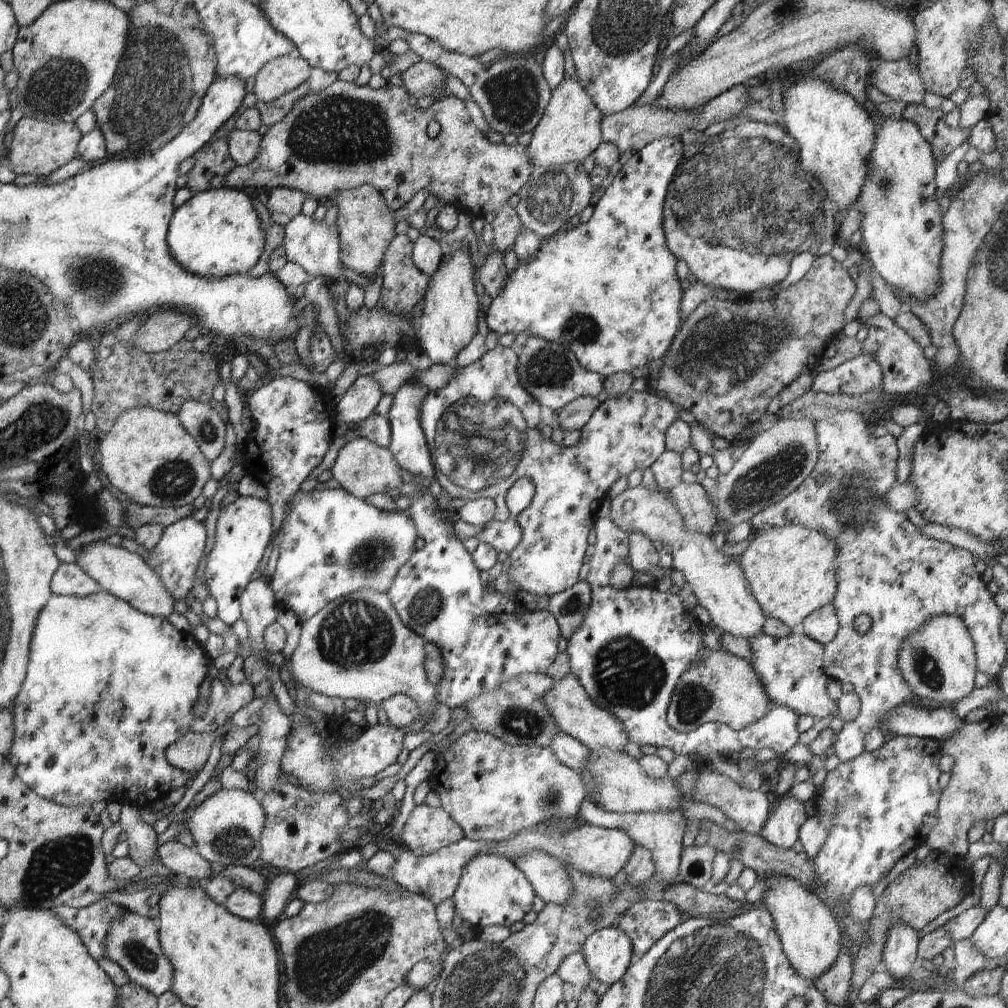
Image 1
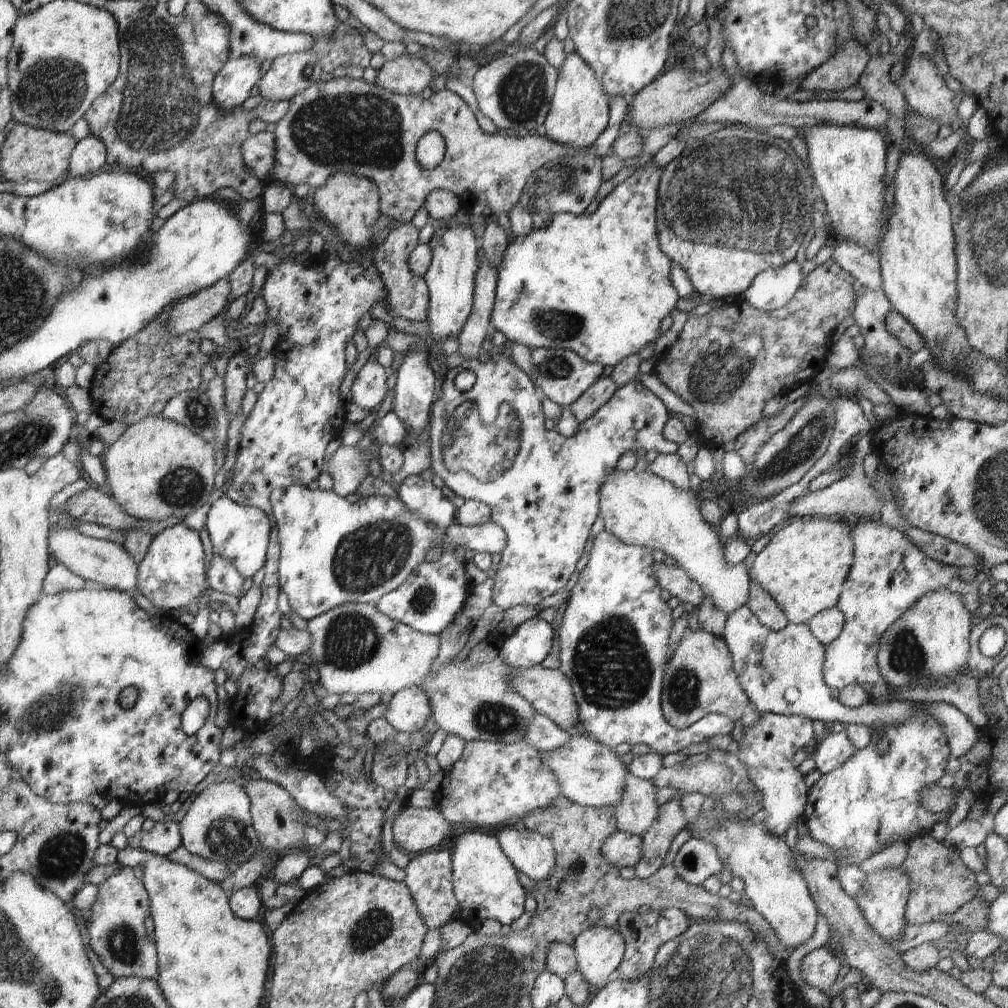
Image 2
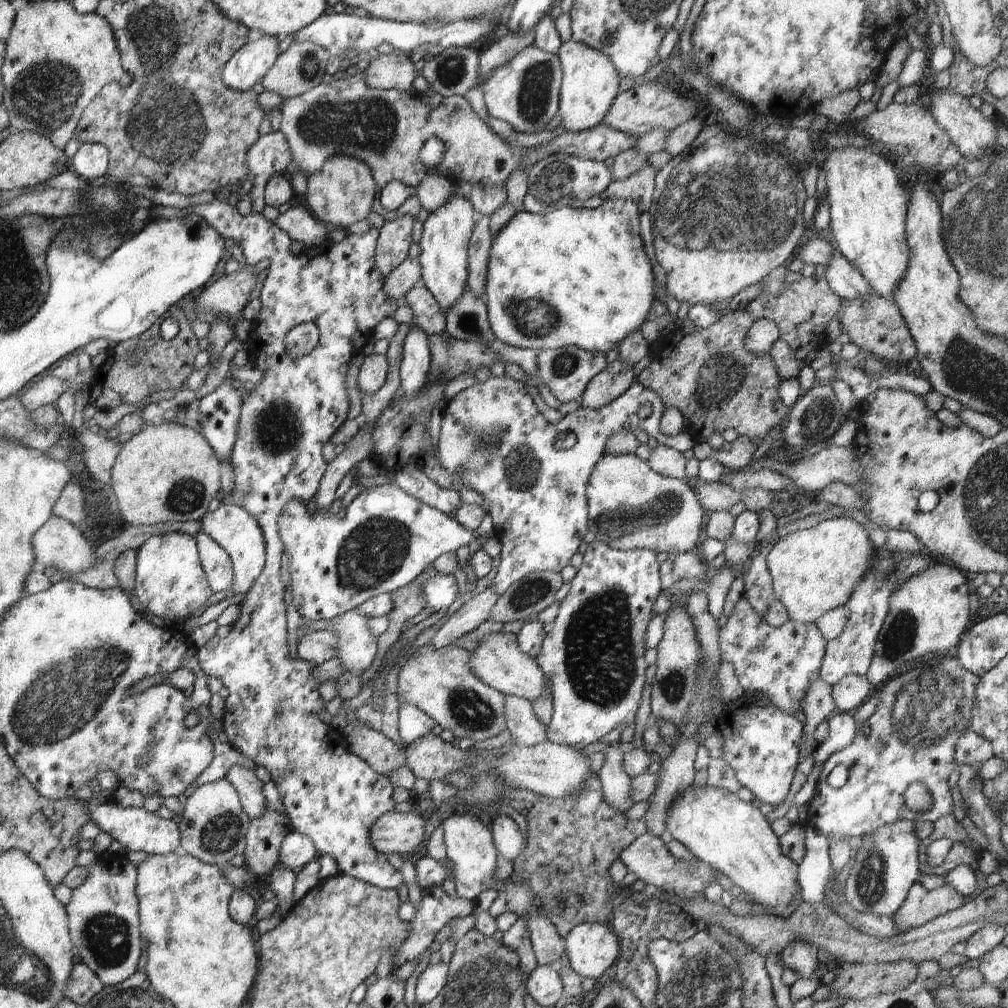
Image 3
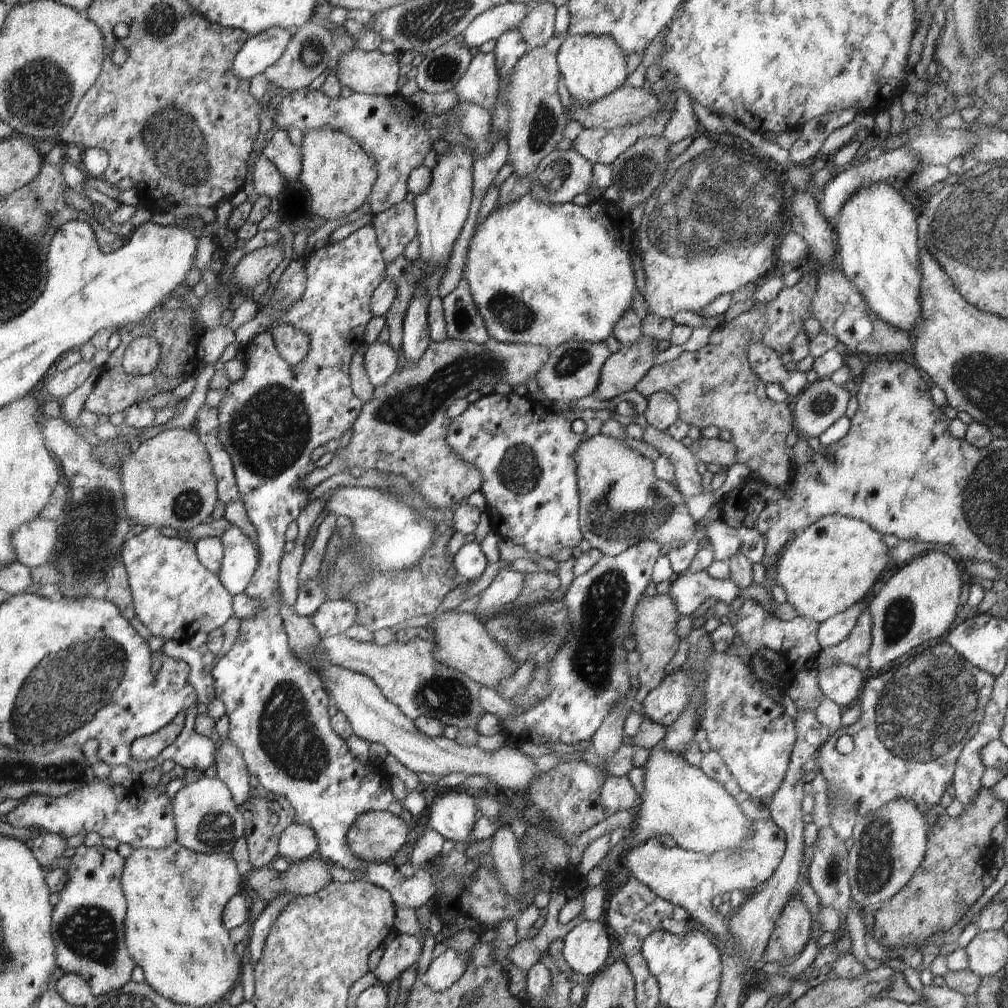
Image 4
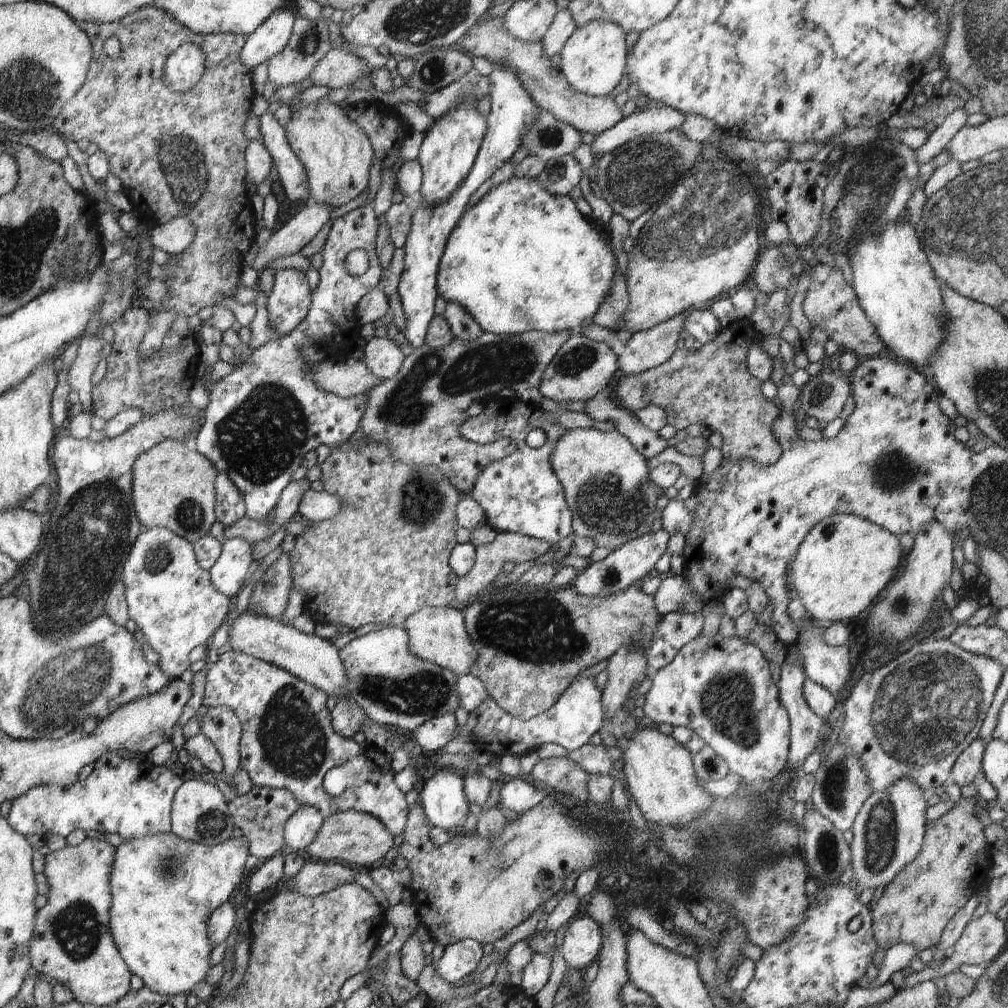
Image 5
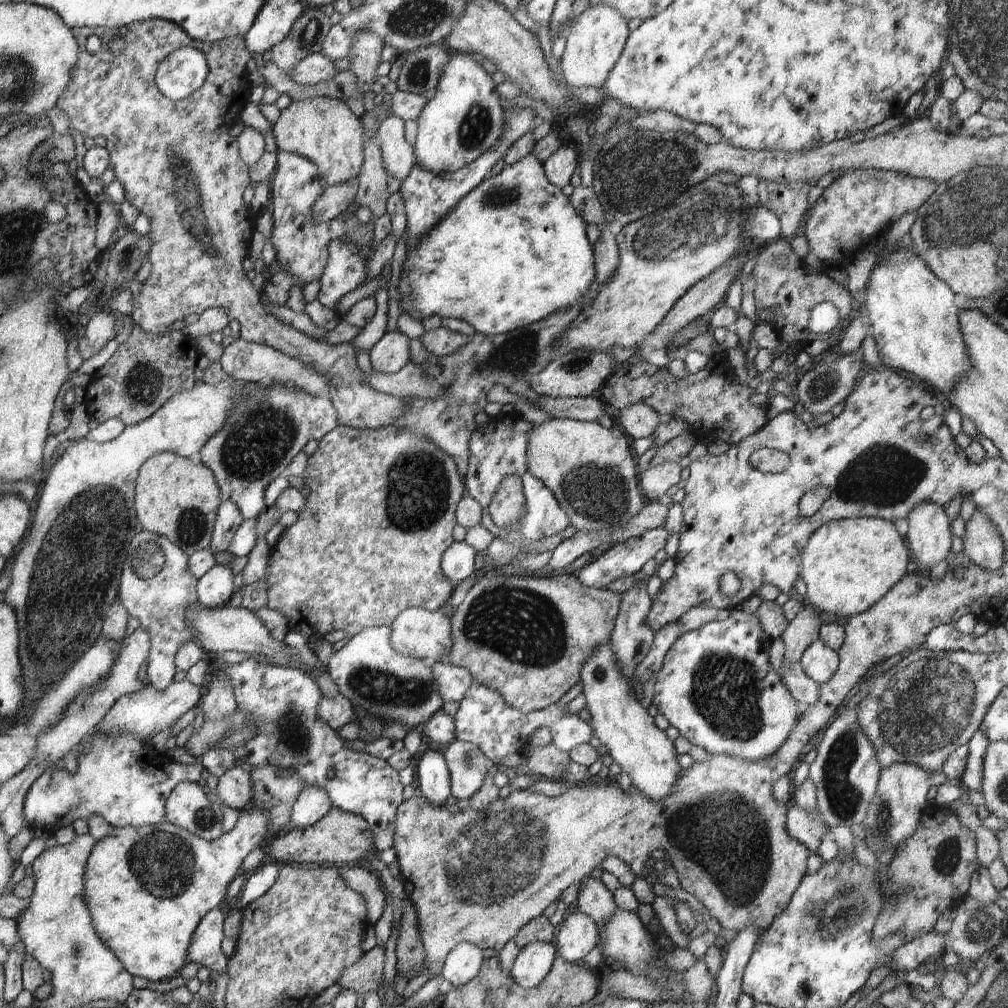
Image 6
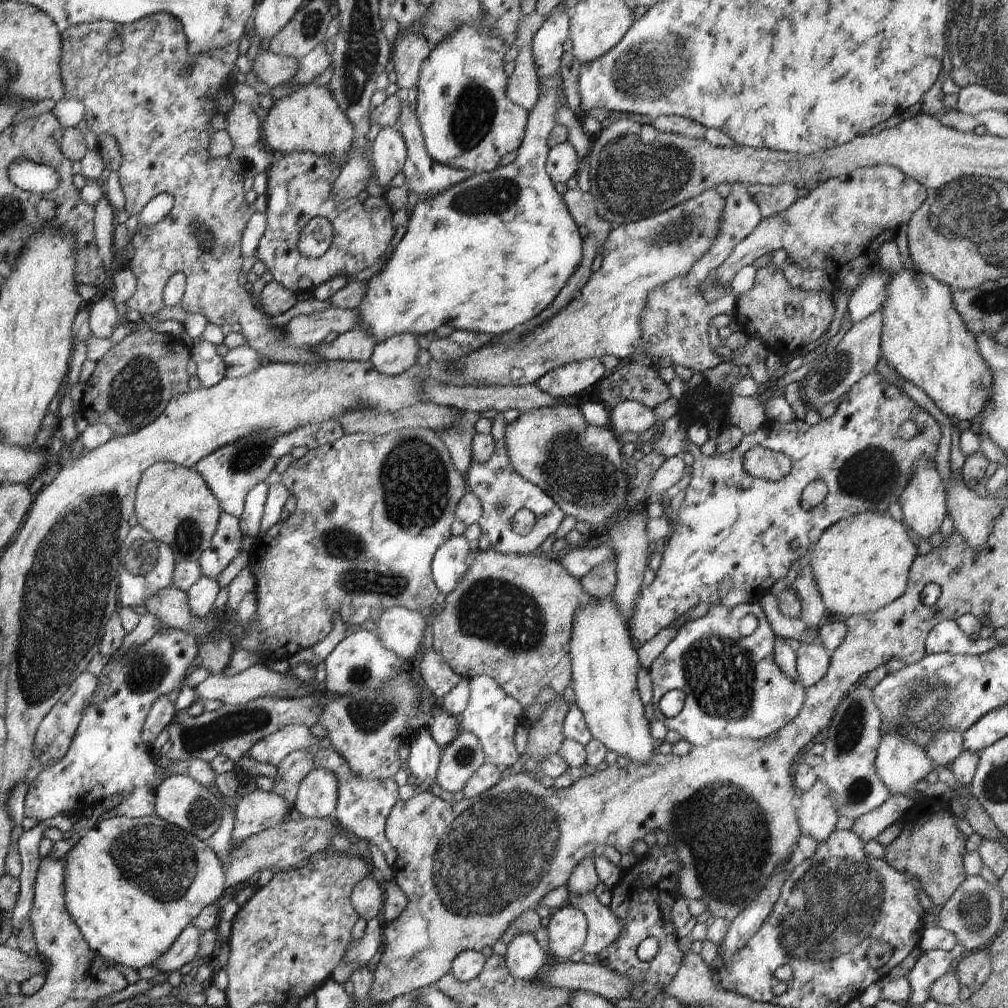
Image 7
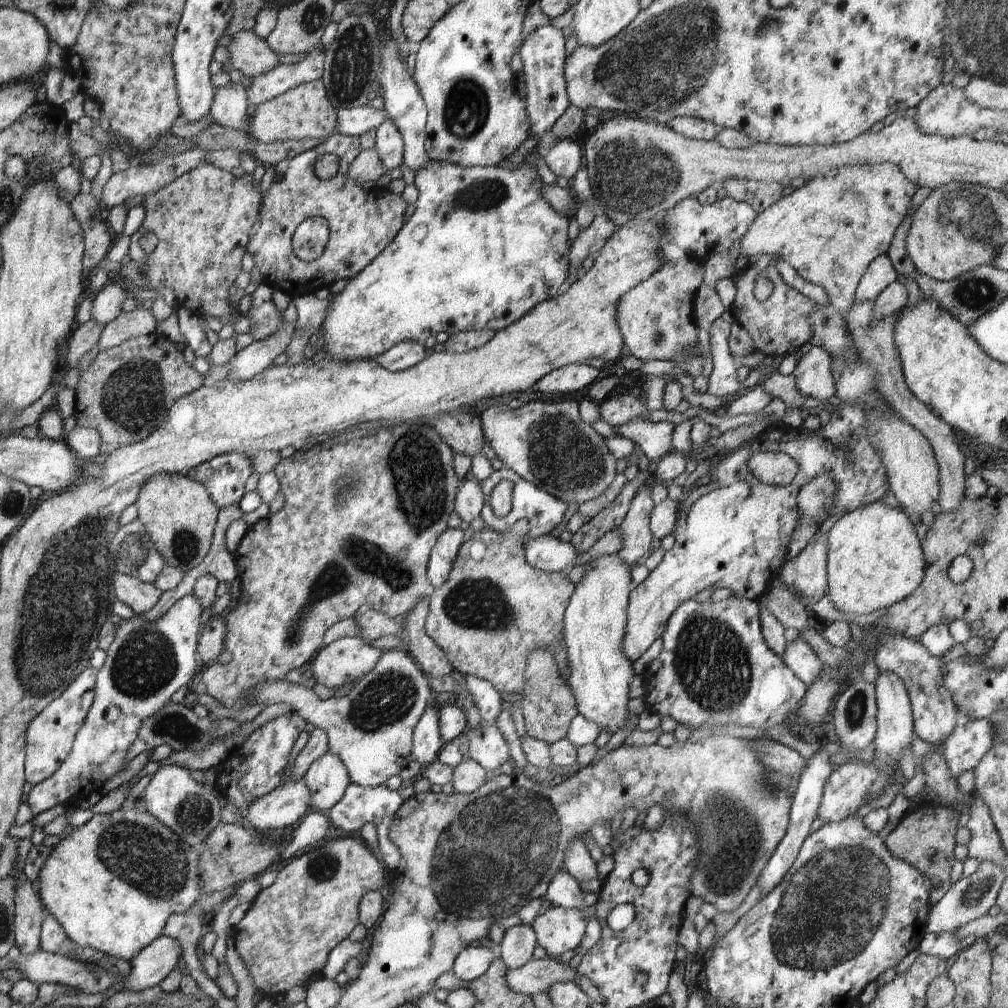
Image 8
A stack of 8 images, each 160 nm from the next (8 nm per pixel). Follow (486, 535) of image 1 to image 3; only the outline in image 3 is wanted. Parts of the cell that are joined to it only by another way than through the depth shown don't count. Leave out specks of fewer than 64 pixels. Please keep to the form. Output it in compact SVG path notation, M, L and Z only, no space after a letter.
M393 482L366 487L352 500L343 518L331 516L329 510L319 511L299 500L289 500L279 516L279 533L284 550L290 552L291 604L302 618L316 622L335 619L371 598L410 584L428 570L441 554L468 546L474 540L475 532L460 526L452 514L447 515L420 502Z

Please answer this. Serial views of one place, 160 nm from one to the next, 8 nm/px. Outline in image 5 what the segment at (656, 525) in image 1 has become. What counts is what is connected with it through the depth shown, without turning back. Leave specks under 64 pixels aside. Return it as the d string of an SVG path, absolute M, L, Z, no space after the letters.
M588 427L564 431L549 454L549 463L562 485L571 510L574 534L592 538L598 547L604 546L612 552L624 543L650 533L652 522L660 518L660 510L656 511L656 500L663 491L650 480L648 460L621 432L602 432Z

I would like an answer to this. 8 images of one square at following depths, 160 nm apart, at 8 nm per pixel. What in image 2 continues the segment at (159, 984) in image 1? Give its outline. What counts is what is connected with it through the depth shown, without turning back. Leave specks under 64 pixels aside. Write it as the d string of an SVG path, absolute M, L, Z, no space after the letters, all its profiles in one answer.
M124 867L98 885L96 901L90 910L73 909L84 918L84 930L90 938L90 948L114 980L126 977L149 978L157 982L157 950L154 938L146 933L149 896L132 867Z

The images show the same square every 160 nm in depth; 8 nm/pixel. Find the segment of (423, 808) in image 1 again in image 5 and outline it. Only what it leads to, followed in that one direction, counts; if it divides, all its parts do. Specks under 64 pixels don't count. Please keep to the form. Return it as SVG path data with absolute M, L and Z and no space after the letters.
M355 810L335 812L325 818L317 835L306 846L303 855L314 861L336 861L346 865L380 863L386 852L392 848L394 835L378 820L368 813Z

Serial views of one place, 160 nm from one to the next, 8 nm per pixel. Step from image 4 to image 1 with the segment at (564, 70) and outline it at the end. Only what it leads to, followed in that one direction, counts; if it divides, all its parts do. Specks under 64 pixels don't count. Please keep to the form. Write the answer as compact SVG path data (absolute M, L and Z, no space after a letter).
M565 76L560 86L551 92L551 100L544 110L544 115L532 130L532 140L526 147L526 160L530 158L532 168L541 169L564 164L580 164L602 143L602 118L602 113L594 106L586 90L580 86L577 76Z

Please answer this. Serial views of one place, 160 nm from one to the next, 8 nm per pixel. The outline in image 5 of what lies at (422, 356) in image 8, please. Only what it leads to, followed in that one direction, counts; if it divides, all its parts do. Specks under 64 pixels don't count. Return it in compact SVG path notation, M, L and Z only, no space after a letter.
M373 337L364 348L363 363L381 382L400 372L405 359L400 347L387 337Z

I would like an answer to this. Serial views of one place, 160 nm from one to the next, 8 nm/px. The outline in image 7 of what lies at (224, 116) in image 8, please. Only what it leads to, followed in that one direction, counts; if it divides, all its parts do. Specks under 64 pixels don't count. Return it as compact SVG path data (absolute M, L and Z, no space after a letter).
M235 100L232 110L226 114L226 132L230 135L234 146L248 148L263 144L261 139L261 122L252 108Z

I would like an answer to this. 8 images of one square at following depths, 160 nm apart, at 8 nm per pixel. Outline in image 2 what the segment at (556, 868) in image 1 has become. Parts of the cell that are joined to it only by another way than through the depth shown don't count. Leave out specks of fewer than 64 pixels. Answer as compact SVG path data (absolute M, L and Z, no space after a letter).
M519 824L513 828L511 825L502 828L495 837L498 839L502 852L518 872L523 872L533 881L543 881L549 877L555 863L555 856L553 842L548 837L542 836L538 832L532 832Z

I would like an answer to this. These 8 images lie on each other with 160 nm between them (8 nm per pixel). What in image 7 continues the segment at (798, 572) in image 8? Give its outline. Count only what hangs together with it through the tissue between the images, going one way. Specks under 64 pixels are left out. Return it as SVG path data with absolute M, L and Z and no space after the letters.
M808 565L802 570L791 585L792 590L801 600L801 615L799 616L809 627L818 630L827 613L820 591L815 581L815 574Z

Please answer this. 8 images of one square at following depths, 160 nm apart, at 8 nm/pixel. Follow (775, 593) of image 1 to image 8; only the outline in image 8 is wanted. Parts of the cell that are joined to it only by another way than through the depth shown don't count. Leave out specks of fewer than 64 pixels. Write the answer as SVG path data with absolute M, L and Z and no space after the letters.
M880 501L856 508L842 516L827 536L827 595L842 613L863 615L889 608L922 583L922 541L900 507L891 508Z

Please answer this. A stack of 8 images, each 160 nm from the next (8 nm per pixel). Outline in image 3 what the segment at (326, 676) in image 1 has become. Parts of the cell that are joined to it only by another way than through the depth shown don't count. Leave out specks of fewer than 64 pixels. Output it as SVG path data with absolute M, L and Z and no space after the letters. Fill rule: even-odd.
M492 588L480 591L454 612L448 621L439 628L431 642L426 645L432 645L435 649L452 645L456 639L489 620L489 615L498 599L499 594L496 594ZM357 608L349 610L334 619L330 629L339 638L339 660L350 672L364 672L370 668L376 654L376 642L379 636L370 634L367 622L370 617L360 613Z

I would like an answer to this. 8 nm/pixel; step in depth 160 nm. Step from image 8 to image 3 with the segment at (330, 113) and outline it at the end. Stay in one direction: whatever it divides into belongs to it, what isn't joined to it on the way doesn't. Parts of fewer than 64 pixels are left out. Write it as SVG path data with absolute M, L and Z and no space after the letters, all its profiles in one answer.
M332 155L319 171L307 176L305 194L313 216L346 229L350 224L367 218L375 209L378 190L372 171L365 162L348 155Z

